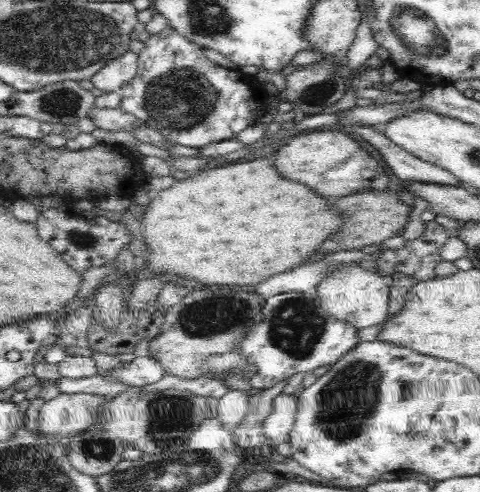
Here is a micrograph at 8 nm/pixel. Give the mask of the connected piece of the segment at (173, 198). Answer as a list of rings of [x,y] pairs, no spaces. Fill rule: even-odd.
[[[267,158],[251,159],[250,162],[244,161],[239,163],[233,163],[228,166],[222,166],[222,168],[216,168],[216,170],[208,170],[200,176],[194,176],[194,178],[186,178],[186,180],[174,181],[171,188],[160,190],[158,194],[151,196],[149,200],[150,204],[144,208],[144,216],[142,220],[134,225],[138,230],[142,230],[141,235],[148,246],[148,266],[152,268],[152,272],[156,274],[174,274],[174,276],[180,276],[180,278],[188,278],[188,280],[194,280],[198,284],[236,284],[236,286],[248,286],[248,284],[260,284],[264,283],[266,278],[280,274],[280,272],[286,272],[290,270],[292,266],[300,265],[301,262],[306,260],[311,254],[317,250],[317,246],[326,240],[333,232],[336,232],[344,224],[342,219],[342,213],[332,212],[328,208],[328,200],[316,196],[312,190],[308,190],[306,186],[302,184],[296,184],[292,180],[284,180],[278,176],[278,171],[274,170],[274,162],[270,162]]]

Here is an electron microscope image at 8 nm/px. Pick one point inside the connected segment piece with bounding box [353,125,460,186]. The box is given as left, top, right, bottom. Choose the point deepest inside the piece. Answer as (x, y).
(405, 166)

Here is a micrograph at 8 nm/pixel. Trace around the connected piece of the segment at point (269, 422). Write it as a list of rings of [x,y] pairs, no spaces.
[[[282,392],[273,398],[268,416],[264,419],[265,450],[275,448],[282,442],[289,442],[289,435],[296,422],[296,394]]]

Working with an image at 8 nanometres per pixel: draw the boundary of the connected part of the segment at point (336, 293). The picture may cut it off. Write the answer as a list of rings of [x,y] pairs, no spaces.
[[[342,265],[332,269],[314,289],[322,308],[338,320],[358,330],[380,324],[389,315],[389,292],[386,281],[378,273],[367,271],[360,265]]]

